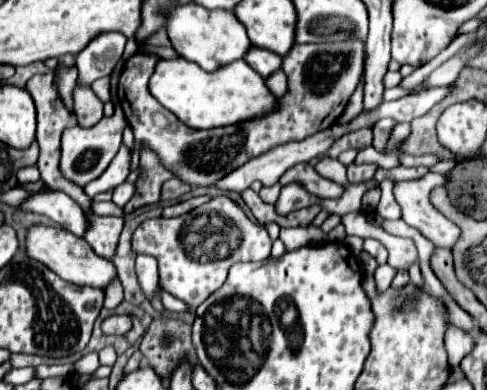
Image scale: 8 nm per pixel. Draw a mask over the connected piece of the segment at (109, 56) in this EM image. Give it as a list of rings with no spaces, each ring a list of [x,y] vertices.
[[[105,32],[93,38],[87,48],[77,56],[79,84],[91,86],[97,78],[109,76],[125,50],[127,38],[121,32]]]

